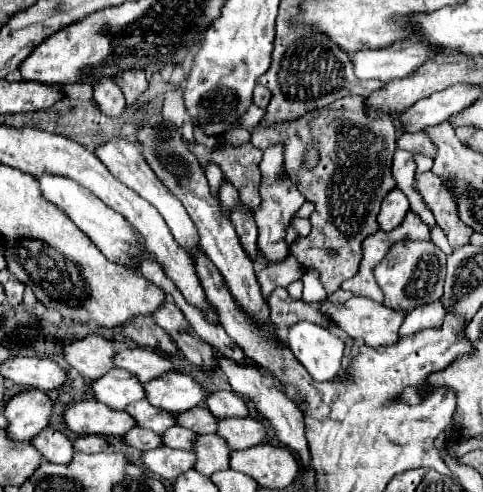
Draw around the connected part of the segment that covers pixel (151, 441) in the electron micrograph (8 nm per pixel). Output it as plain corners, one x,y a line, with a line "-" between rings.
135,426
133,430
129,430
129,434
123,434
123,442
127,446
135,446
139,450
153,450
153,448
161,446
161,436
151,430

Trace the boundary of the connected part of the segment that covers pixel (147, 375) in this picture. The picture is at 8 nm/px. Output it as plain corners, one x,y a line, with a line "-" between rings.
149,348
119,350
113,356
113,362
117,368
123,368
123,370
129,370
131,374
135,374
139,382
149,382
149,380
173,370
171,358
167,358
159,352
153,352

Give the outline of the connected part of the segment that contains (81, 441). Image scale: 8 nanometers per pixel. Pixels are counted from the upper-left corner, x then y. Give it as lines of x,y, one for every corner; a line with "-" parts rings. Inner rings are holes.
79,436
73,440
73,448
77,452
93,454
93,452
105,452
109,448
109,444
103,436

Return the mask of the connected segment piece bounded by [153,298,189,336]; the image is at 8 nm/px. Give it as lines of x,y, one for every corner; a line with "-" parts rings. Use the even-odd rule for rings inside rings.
167,298
167,302
153,314
153,320
165,328
171,336
175,336
181,330
189,330
189,324
185,322
185,316
181,314
181,310
175,306
175,302
171,298

